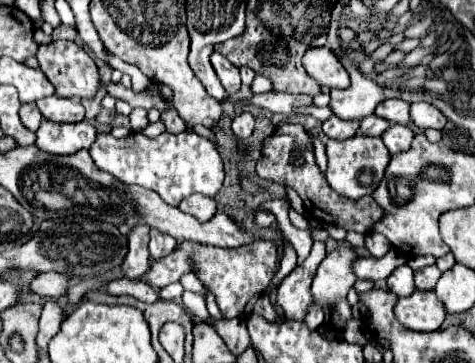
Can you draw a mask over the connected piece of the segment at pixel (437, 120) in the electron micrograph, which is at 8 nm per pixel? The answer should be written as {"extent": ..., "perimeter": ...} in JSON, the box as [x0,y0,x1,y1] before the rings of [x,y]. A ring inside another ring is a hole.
{"extent":[411,103,447,129],"perimeter":[[[411,103],[411,119],[413,123],[419,127],[419,129],[427,129],[427,127],[433,127],[433,129],[443,129],[447,119],[441,115],[441,111],[437,107],[433,107],[431,103]]]}

